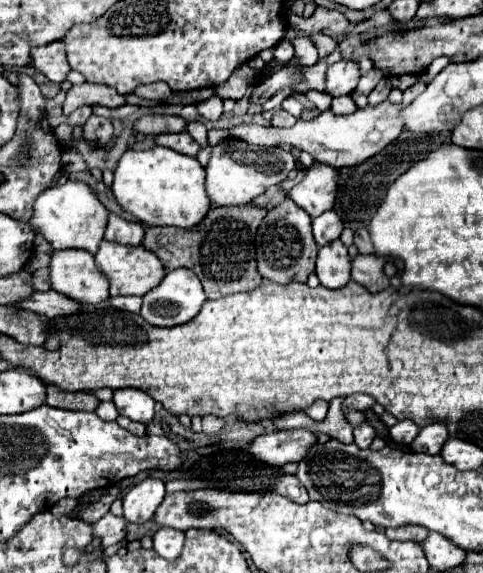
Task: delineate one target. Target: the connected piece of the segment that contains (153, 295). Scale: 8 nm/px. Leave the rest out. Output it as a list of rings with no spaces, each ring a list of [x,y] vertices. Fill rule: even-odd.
[[[175,269],[169,271],[165,275],[165,279],[161,281],[159,287],[151,289],[145,297],[143,297],[143,307],[141,307],[141,315],[149,325],[155,327],[175,327],[175,325],[183,325],[189,323],[201,309],[201,305],[207,301],[201,281],[199,277],[189,271],[189,269]]]

